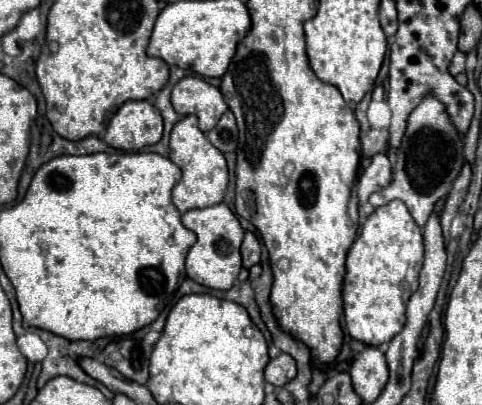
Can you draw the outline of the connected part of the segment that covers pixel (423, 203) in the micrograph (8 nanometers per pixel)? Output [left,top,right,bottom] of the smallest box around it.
[369,96,463,226]

